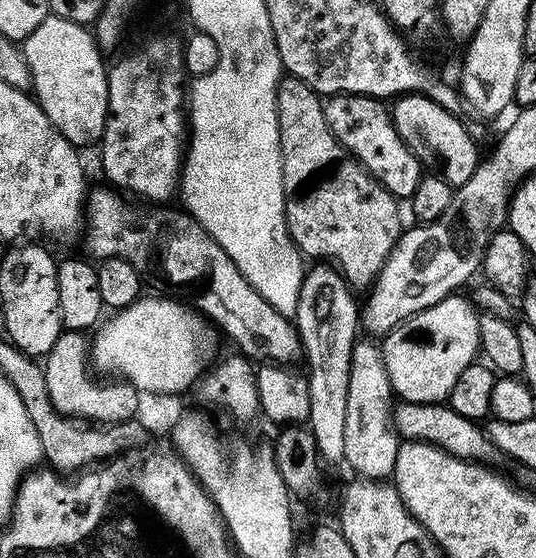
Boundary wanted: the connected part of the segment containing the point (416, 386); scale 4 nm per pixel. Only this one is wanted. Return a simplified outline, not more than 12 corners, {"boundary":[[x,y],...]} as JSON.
{"boundary":[[456,293],[382,336],[392,392],[450,400],[480,354],[480,312]]}

